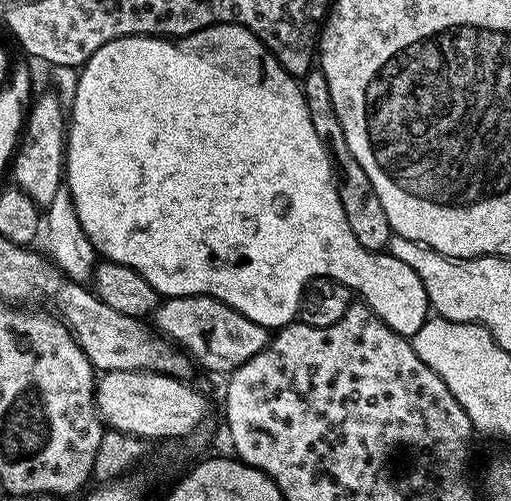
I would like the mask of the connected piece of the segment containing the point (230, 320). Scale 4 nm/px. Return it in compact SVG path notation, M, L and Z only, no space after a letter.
M173 296L164 299L153 313L159 335L183 349L196 365L207 372L230 374L260 352L269 339L268 329L253 318L245 318L225 302L212 296Z

